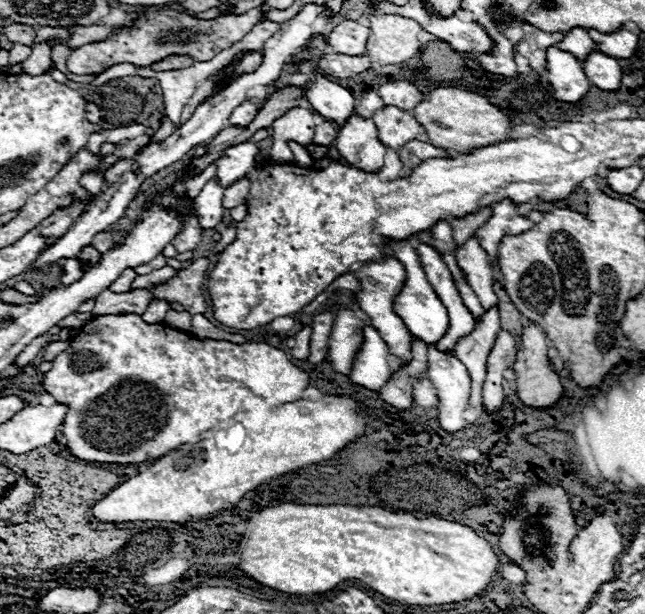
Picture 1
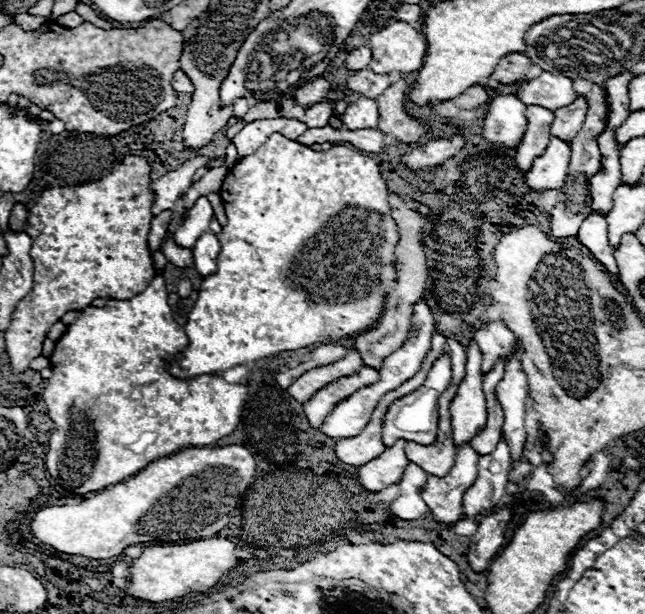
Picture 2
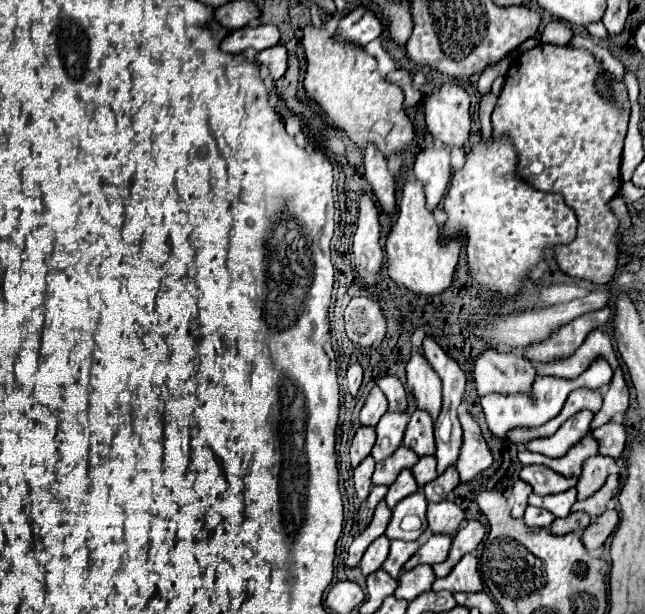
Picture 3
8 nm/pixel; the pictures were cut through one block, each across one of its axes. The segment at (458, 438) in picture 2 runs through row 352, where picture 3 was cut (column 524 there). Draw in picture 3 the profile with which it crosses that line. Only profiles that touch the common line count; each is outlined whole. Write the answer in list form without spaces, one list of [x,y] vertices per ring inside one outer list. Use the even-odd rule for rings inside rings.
[[[524,466],[520,470],[520,478],[534,488],[534,494],[558,494],[572,486],[576,486],[576,478],[564,478],[546,466]]]

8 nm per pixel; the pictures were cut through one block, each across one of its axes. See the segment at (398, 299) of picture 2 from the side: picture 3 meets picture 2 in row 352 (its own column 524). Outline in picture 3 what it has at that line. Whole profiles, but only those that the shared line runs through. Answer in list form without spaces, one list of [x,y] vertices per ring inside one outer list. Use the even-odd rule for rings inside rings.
[[[484,350],[474,360],[472,378],[478,396],[486,394],[518,394],[528,390],[536,380],[536,370],[532,362],[526,362],[520,354]]]

